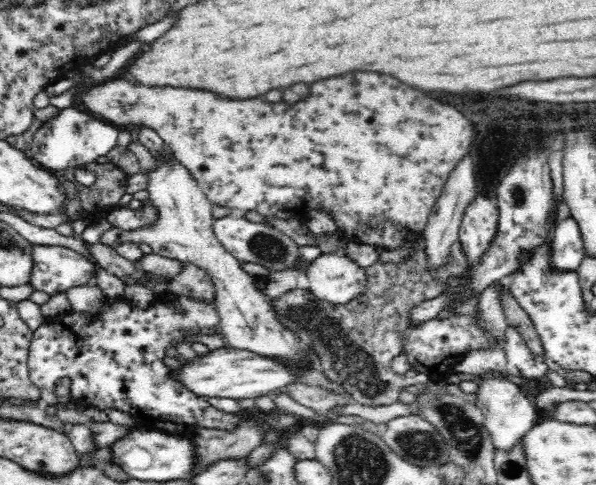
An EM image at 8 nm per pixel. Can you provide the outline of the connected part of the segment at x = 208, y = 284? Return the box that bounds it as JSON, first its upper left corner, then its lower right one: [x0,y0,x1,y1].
[169,264,215,304]

